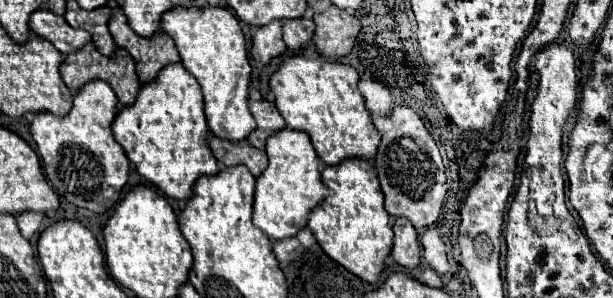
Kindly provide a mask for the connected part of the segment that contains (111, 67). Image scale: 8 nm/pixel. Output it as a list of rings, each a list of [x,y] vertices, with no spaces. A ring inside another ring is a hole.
[[[93,43],[85,45],[81,51],[77,53],[71,53],[65,57],[63,65],[61,65],[61,75],[63,75],[63,81],[65,85],[75,93],[79,91],[83,85],[87,85],[89,81],[95,81],[95,79],[101,79],[105,83],[111,85],[111,89],[117,93],[117,99],[121,105],[133,105],[135,99],[137,99],[137,93],[141,89],[141,81],[135,73],[135,61],[133,57],[123,51],[123,49],[117,49],[115,51],[115,57],[105,57],[97,51],[97,47]]]

